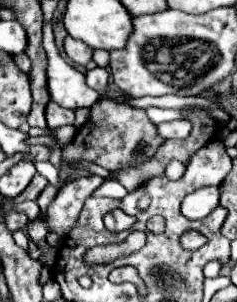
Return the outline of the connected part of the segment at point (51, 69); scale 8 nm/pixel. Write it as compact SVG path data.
M51 23L43 27L43 49L47 53L47 89L51 101L67 109L91 107L93 103L97 103L99 95L95 89L87 87L85 75L59 55L59 49L53 41Z

